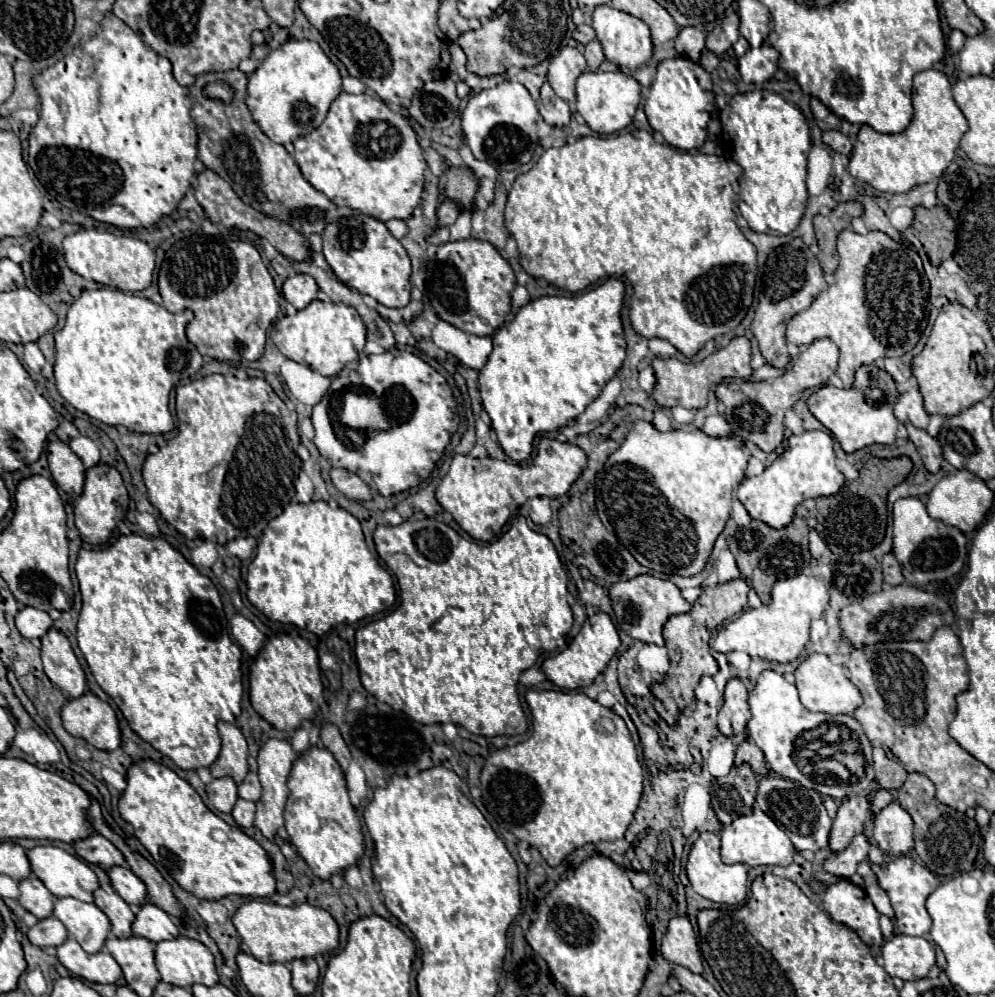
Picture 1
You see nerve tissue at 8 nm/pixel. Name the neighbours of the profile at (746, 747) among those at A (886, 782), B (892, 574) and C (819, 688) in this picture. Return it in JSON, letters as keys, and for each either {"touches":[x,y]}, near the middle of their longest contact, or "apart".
{"A":"apart","B":"apart","C":"apart"}

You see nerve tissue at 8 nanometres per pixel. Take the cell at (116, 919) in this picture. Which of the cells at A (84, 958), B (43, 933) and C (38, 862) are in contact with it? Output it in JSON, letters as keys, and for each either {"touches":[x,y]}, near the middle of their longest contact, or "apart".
{"A":"apart","B":"apart","C":{"touches":[93,893]}}

